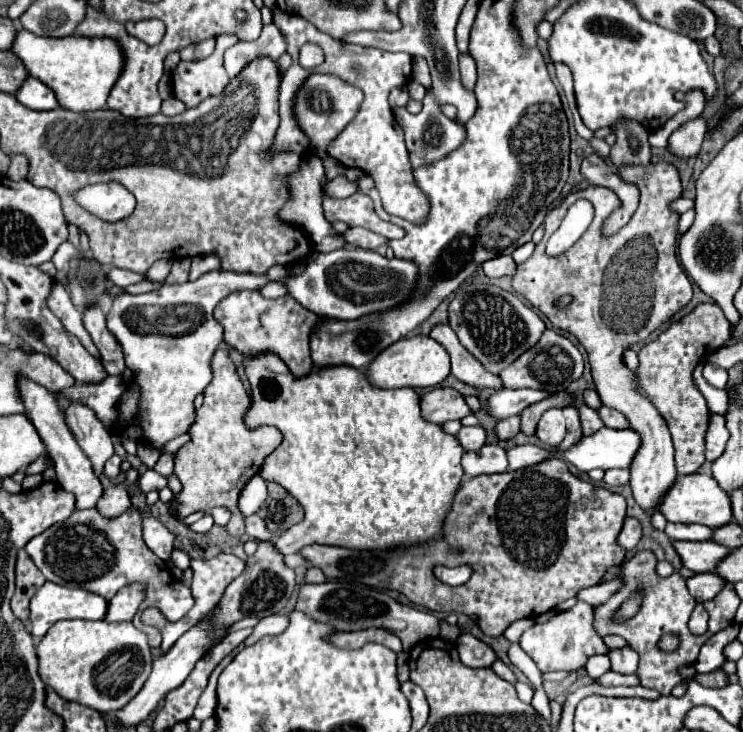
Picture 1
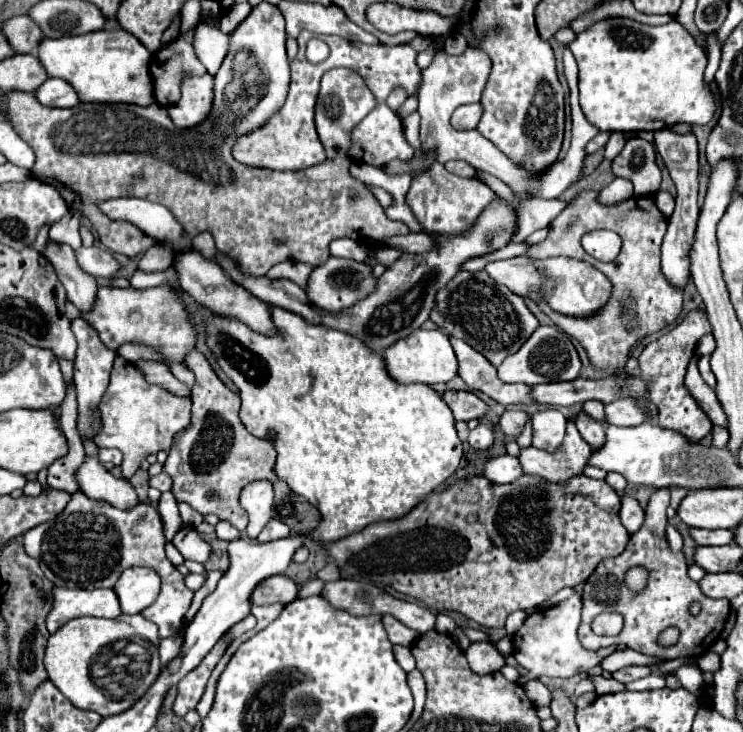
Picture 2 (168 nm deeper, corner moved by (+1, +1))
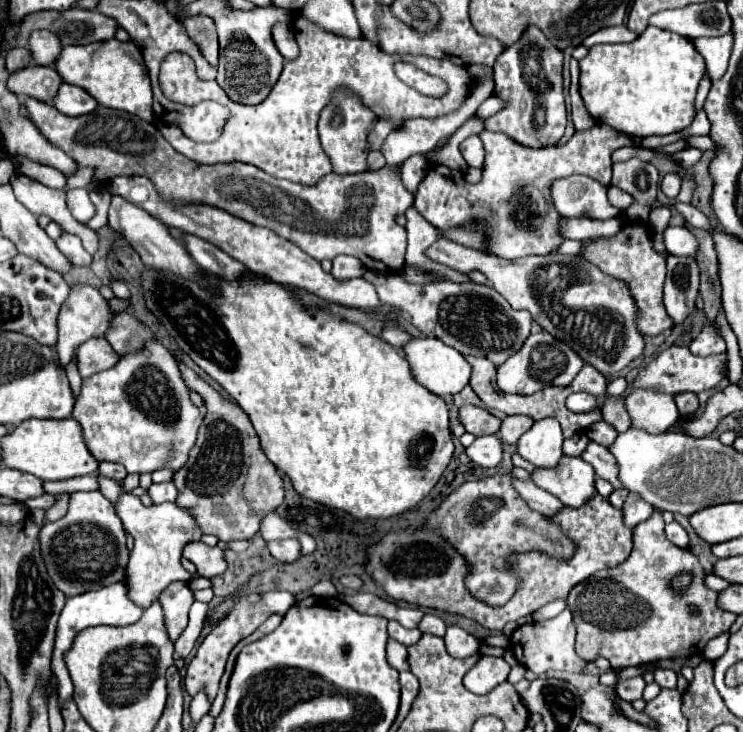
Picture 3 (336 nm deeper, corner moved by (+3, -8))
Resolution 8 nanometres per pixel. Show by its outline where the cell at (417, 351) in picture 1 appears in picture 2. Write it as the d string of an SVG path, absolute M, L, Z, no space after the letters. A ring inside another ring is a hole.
M439 329L413 331L409 337L387 347L383 353L383 361L389 377L393 377L393 381L403 385L405 383L427 383L427 385L447 383L457 375L457 357L453 353L449 337Z

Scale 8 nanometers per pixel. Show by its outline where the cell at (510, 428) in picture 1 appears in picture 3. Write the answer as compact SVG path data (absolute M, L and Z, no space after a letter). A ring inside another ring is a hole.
M507 416L501 424L499 430L499 438L507 444L517 444L519 438L533 426L533 418L531 416Z

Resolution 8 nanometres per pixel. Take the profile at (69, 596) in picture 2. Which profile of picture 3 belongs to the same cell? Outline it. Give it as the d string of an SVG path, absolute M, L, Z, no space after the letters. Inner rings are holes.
M119 580L111 586L103 586L99 590L93 592L85 592L79 596L71 596L67 598L67 604L59 616L59 626L57 626L57 640L55 640L55 650L53 650L53 672L59 680L59 704L63 704L63 700L71 698L73 694L73 682L69 676L69 670L65 666L65 652L73 646L75 636L91 626L101 626L101 624L109 624L109 626L127 626L133 624L141 618L143 608L135 606L135 602L131 602L129 594L127 594L127 580Z

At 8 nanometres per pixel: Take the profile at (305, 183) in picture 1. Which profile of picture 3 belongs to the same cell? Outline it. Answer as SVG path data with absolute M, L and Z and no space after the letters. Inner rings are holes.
M337 256L333 260L331 274L335 278L353 278L353 276L361 276L363 272L365 272L363 264L357 258L353 258L353 256Z

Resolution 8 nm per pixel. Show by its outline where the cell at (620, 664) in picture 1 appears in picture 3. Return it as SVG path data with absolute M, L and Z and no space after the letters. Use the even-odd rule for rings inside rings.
M639 676L639 678L631 678L631 680L625 680L617 686L617 694L621 700L627 700L627 702L633 702L637 698L641 698L643 694L643 688L645 688L645 680Z

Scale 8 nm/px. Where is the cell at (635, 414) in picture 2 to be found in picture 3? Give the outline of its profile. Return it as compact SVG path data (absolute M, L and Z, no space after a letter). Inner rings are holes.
M633 390L625 400L633 428L643 428L651 434L667 432L679 418L675 396L659 390Z

